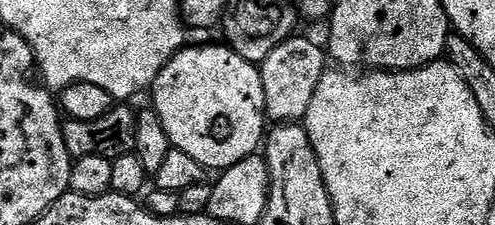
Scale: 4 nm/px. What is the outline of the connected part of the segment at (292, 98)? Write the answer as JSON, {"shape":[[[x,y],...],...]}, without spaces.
{"shape":[[[292,35],[282,44],[278,44],[260,63],[261,81],[264,83],[265,107],[267,116],[276,123],[294,123],[306,116],[312,95],[327,68],[327,56],[323,46],[310,39]]]}

